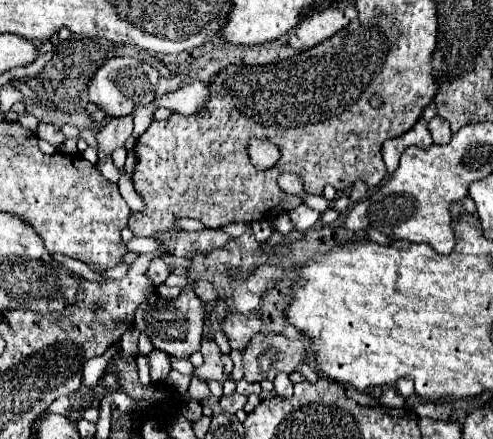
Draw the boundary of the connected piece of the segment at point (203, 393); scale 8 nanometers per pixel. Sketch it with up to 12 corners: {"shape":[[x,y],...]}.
{"shape":[[191,378],[187,394],[191,400],[203,402],[211,396],[207,382]]}

